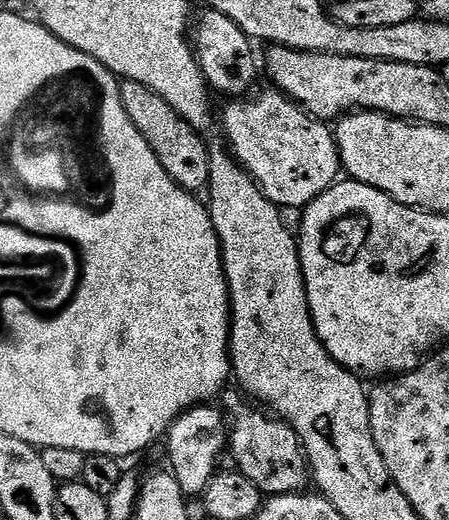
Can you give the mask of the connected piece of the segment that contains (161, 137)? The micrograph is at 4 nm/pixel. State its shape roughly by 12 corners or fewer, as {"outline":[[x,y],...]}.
{"outline":[[122,80],[120,102],[168,178],[210,183],[210,149],[160,94]]}

